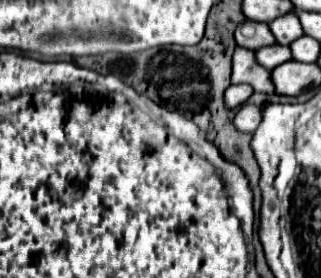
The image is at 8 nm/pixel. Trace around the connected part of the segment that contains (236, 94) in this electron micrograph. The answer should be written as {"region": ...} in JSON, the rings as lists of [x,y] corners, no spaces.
{"region":[[[235,84],[235,86],[229,86],[227,92],[225,92],[225,102],[229,108],[237,108],[241,104],[245,104],[249,100],[249,96],[253,94],[253,88],[249,88],[247,84]]]}

